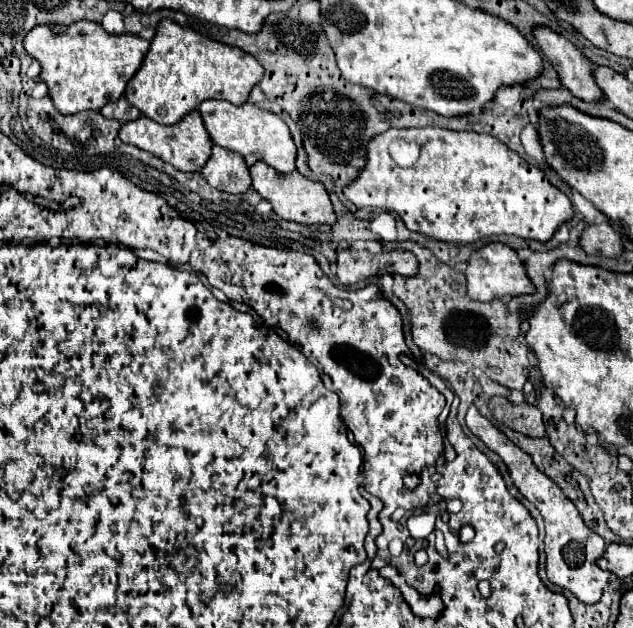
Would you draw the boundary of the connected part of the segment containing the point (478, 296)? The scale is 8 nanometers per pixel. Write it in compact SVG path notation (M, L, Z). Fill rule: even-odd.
M499 242L485 244L469 256L467 268L465 268L465 278L467 278L467 296L477 302L489 302L489 300L501 298L501 296L519 296L519 294L533 292L533 286L525 274L523 262L515 254L515 250L509 248L507 244L499 244Z

